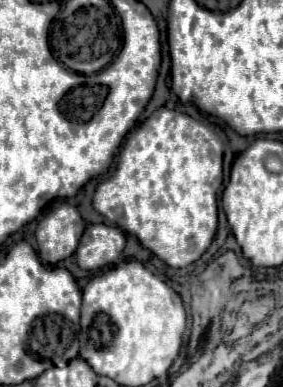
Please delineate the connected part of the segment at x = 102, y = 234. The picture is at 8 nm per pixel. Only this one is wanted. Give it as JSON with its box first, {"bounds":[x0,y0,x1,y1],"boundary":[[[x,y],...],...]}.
{"bounds":[76,225,126,271],"boundary":[[[88,225],[80,245],[76,249],[76,261],[80,269],[98,271],[118,259],[126,243],[126,235],[120,227],[112,225]]]}

